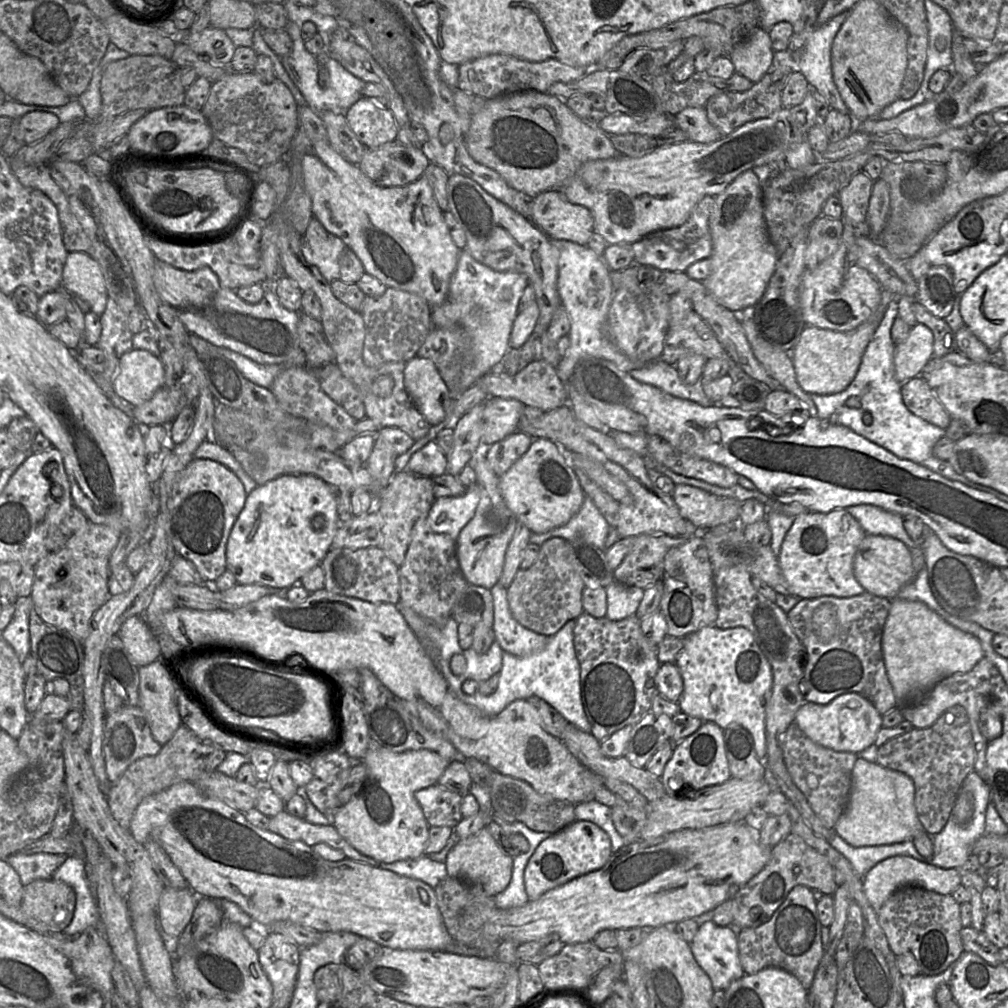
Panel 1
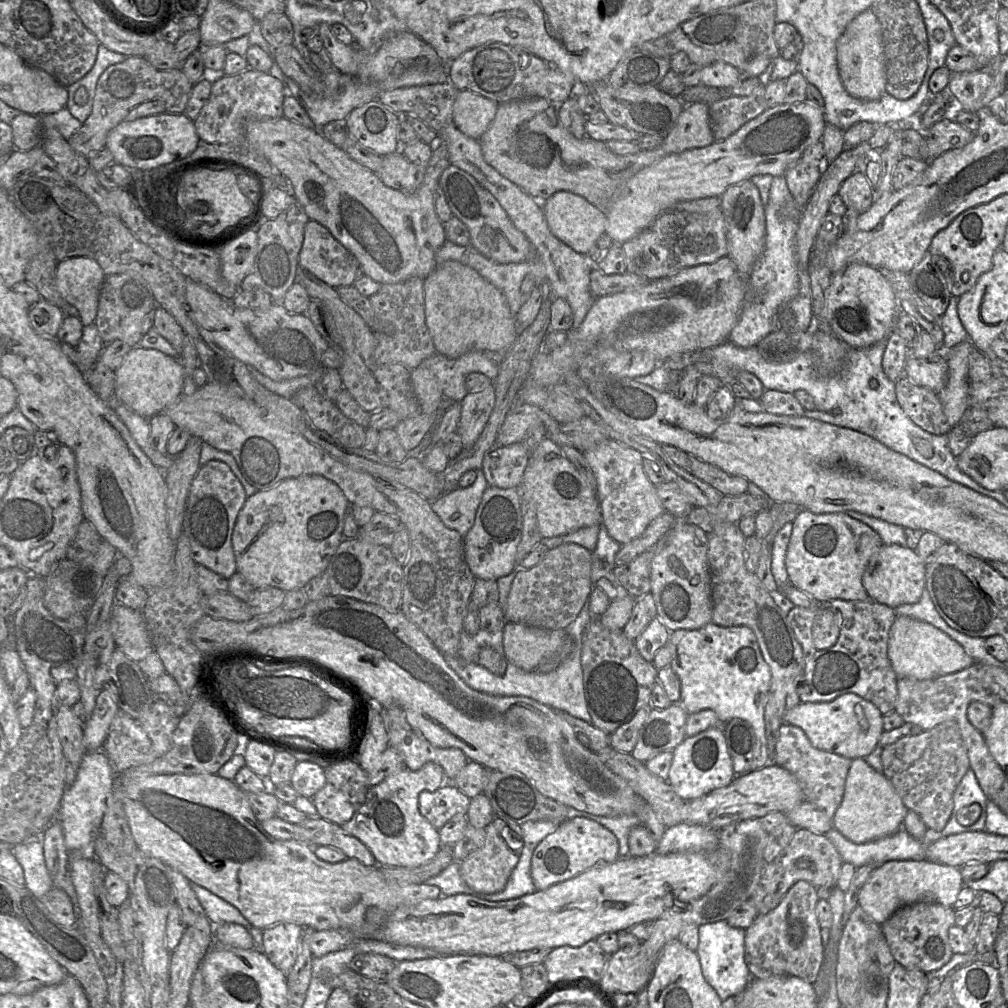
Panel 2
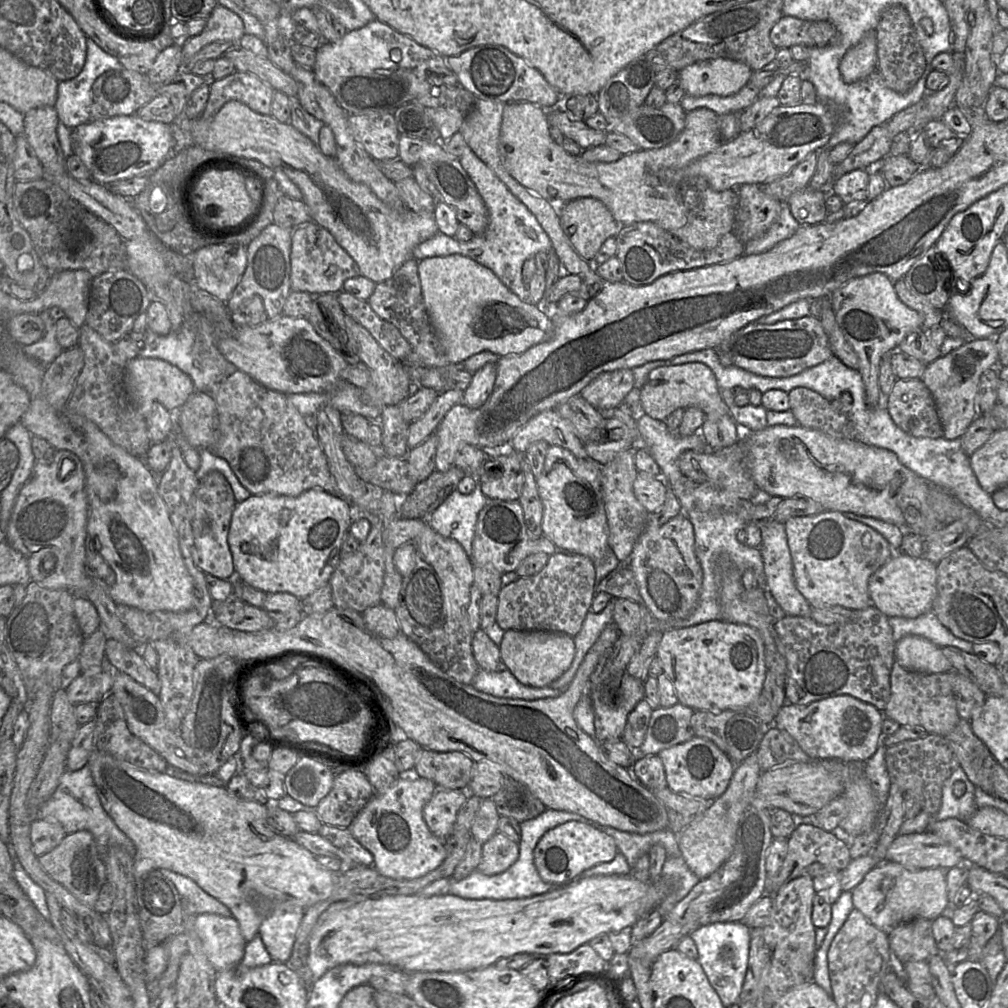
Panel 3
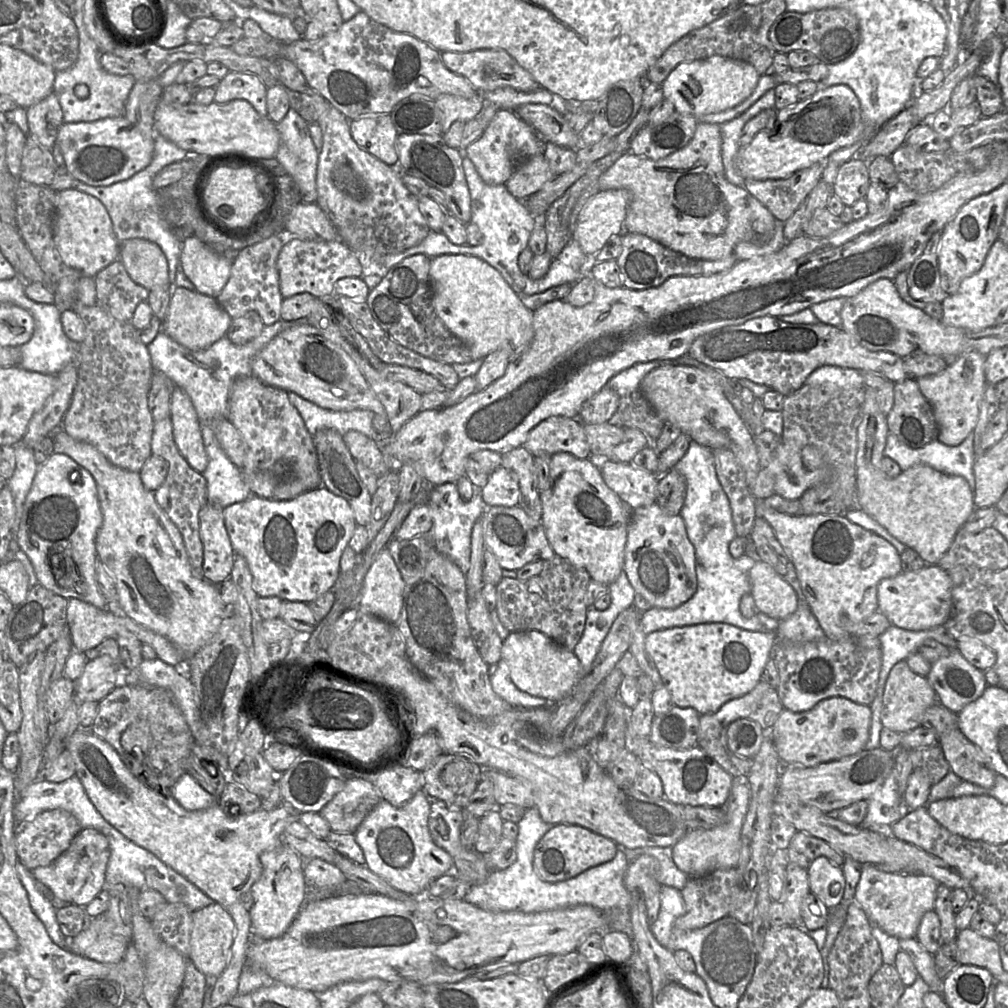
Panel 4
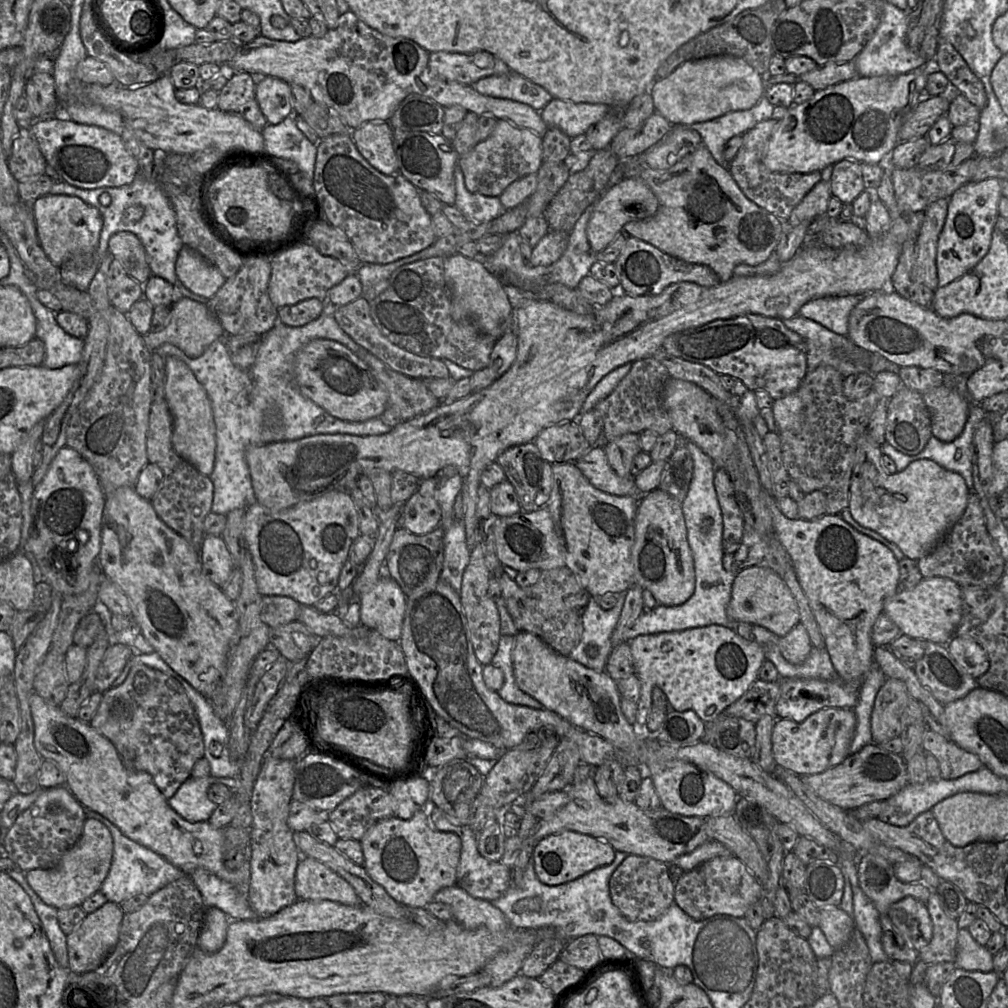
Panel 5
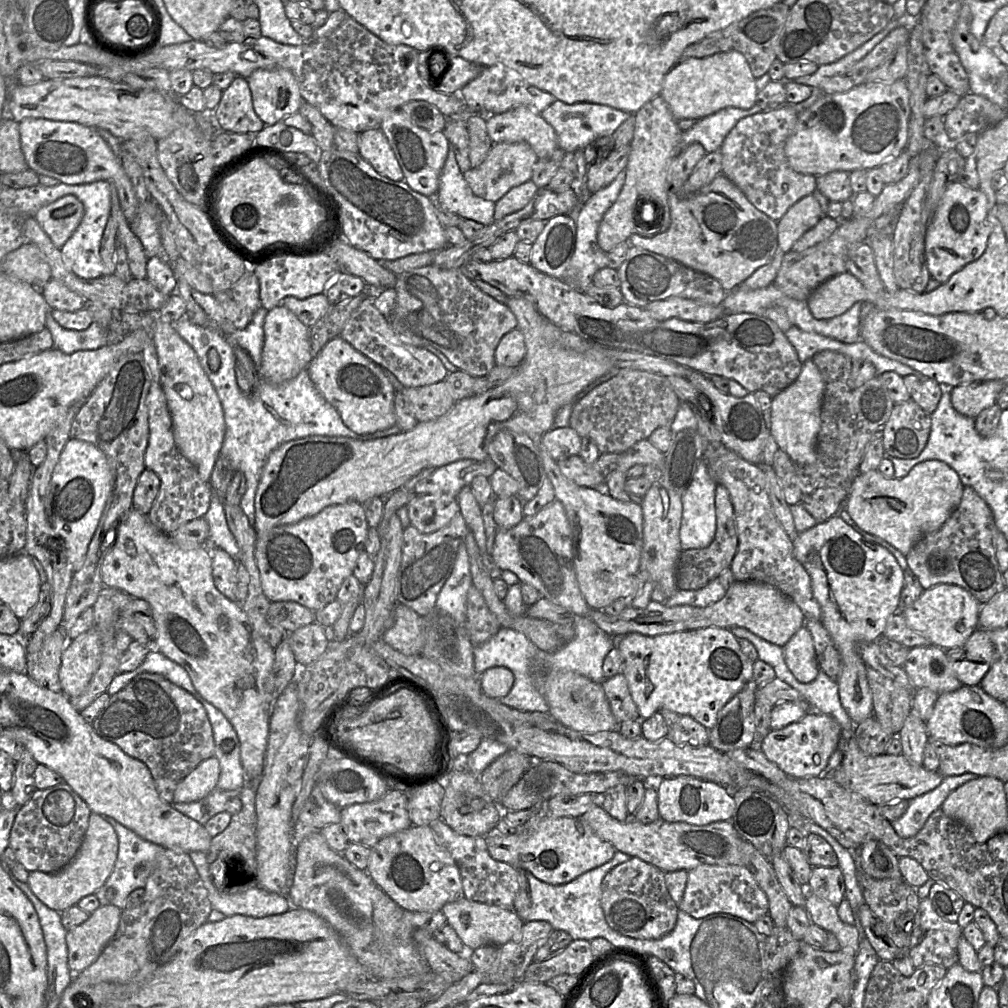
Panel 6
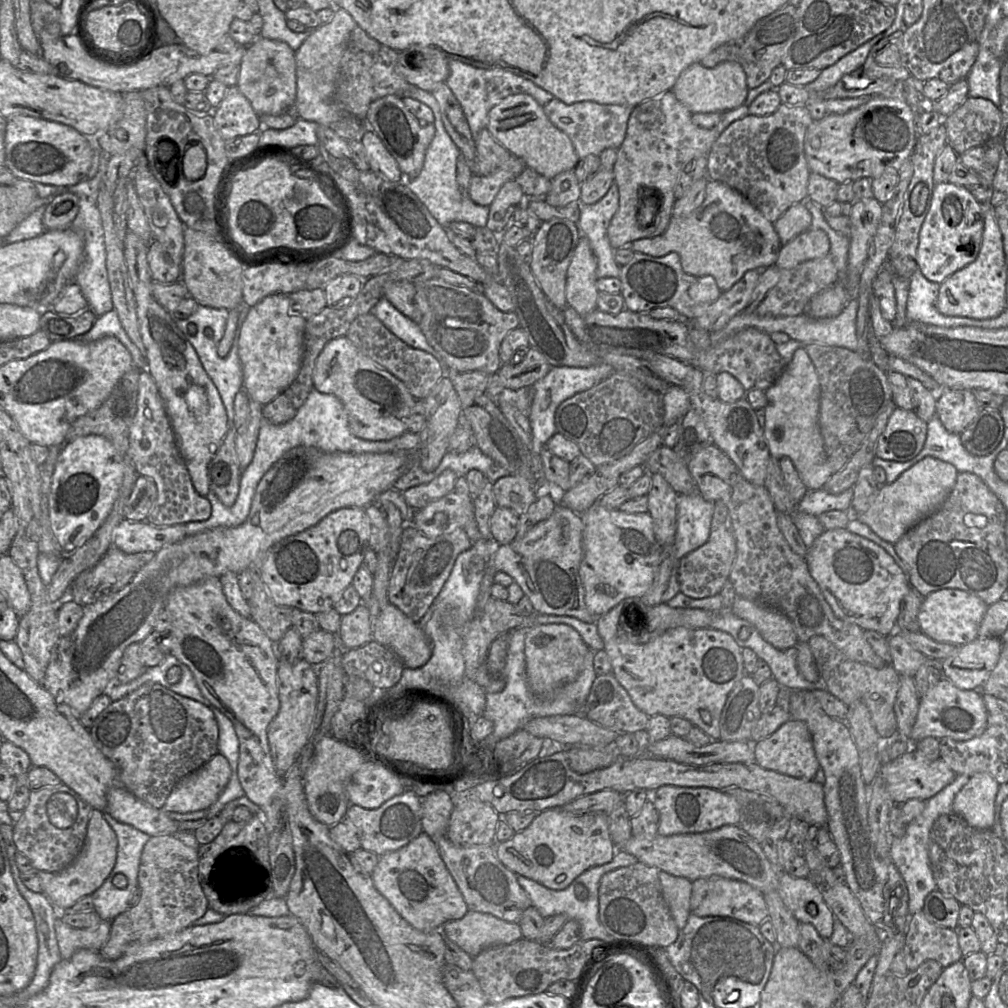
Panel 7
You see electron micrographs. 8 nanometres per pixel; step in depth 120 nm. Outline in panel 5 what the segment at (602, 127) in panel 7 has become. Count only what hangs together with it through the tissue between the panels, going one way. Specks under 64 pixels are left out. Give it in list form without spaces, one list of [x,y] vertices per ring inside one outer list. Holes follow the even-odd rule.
[[[553,98],[540,115],[549,128],[557,128],[571,139],[585,134],[588,128],[598,122],[606,113],[604,104],[572,102]]]

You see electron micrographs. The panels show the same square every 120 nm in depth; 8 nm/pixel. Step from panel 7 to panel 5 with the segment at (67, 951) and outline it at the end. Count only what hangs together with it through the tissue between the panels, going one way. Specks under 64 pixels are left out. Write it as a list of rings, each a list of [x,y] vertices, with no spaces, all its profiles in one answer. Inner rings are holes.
[[[106,902],[91,914],[87,914],[79,926],[67,936],[69,969],[82,974],[98,969],[116,947],[125,913],[118,904]]]

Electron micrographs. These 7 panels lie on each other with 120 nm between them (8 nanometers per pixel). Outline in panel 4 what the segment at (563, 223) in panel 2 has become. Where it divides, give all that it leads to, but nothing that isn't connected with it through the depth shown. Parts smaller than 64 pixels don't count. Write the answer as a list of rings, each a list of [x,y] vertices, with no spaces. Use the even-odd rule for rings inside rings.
[[[626,189],[598,192],[581,210],[572,239],[592,258],[612,236],[621,235],[631,201]]]

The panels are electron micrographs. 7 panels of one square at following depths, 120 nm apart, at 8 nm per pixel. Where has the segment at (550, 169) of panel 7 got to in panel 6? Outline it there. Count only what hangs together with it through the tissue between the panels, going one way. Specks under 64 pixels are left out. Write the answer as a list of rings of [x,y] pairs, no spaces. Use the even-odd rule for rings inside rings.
[[[524,106],[486,116],[487,132],[494,143],[526,142],[539,158],[549,158],[560,149],[553,127],[540,114]]]

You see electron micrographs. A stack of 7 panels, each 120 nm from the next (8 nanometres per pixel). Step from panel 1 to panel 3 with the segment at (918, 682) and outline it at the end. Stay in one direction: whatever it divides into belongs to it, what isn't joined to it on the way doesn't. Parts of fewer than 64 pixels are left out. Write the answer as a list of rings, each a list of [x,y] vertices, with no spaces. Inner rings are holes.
[[[909,635],[895,644],[895,660],[905,669],[920,673],[949,672],[952,666],[939,647],[926,638]]]

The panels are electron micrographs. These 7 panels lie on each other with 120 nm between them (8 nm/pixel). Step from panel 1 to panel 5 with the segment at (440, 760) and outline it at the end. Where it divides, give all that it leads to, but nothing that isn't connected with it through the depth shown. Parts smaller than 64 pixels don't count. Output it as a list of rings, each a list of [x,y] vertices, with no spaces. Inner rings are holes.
[[[427,808],[417,811],[408,820],[396,816],[380,820],[359,842],[368,875],[405,907],[424,908],[440,889],[457,882],[461,840],[455,833],[435,830]]]

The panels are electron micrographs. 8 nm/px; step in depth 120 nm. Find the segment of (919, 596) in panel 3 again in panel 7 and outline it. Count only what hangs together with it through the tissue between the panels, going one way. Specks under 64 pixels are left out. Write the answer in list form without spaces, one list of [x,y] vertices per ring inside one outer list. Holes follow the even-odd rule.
[[[943,588],[923,598],[918,613],[921,632],[931,639],[953,645],[964,645],[979,634],[979,627],[988,605],[978,596],[960,589]]]

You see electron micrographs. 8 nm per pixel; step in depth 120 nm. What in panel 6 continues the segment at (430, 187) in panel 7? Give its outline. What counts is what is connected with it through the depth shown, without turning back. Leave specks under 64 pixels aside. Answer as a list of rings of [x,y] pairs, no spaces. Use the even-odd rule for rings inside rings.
[[[449,149],[439,177],[439,187],[433,197],[436,205],[483,225],[494,221],[495,202],[475,196],[460,171],[454,152]]]

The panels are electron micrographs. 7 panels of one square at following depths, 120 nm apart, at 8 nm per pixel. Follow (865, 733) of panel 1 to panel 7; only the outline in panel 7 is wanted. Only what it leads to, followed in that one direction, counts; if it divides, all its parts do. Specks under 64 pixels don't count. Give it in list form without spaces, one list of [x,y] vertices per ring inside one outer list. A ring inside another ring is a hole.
[[[790,719],[772,734],[752,744],[754,761],[764,769],[790,777],[812,780],[820,768],[813,749],[812,737],[806,724]]]

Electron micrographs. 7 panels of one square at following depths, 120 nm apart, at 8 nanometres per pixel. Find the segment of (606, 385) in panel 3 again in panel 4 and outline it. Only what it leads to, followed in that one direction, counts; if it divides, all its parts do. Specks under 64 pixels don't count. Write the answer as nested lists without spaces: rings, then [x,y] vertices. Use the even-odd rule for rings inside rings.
[[[605,386],[582,405],[577,419],[582,424],[609,422],[617,410],[619,399],[617,392]]]

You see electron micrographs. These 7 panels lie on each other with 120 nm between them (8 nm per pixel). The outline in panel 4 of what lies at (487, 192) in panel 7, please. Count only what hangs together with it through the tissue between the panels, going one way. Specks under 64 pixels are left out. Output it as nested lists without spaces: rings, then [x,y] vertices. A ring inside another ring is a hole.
[[[499,109],[482,137],[468,146],[463,151],[463,156],[473,162],[486,184],[506,184],[520,164],[535,155],[545,154],[545,143],[539,134],[513,111]]]

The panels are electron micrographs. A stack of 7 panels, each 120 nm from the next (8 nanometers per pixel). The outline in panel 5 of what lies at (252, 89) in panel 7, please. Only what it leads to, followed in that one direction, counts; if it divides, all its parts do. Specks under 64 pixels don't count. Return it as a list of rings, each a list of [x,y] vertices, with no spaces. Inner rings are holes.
[[[276,77],[257,78],[256,100],[268,124],[278,125],[292,114],[290,84]]]

